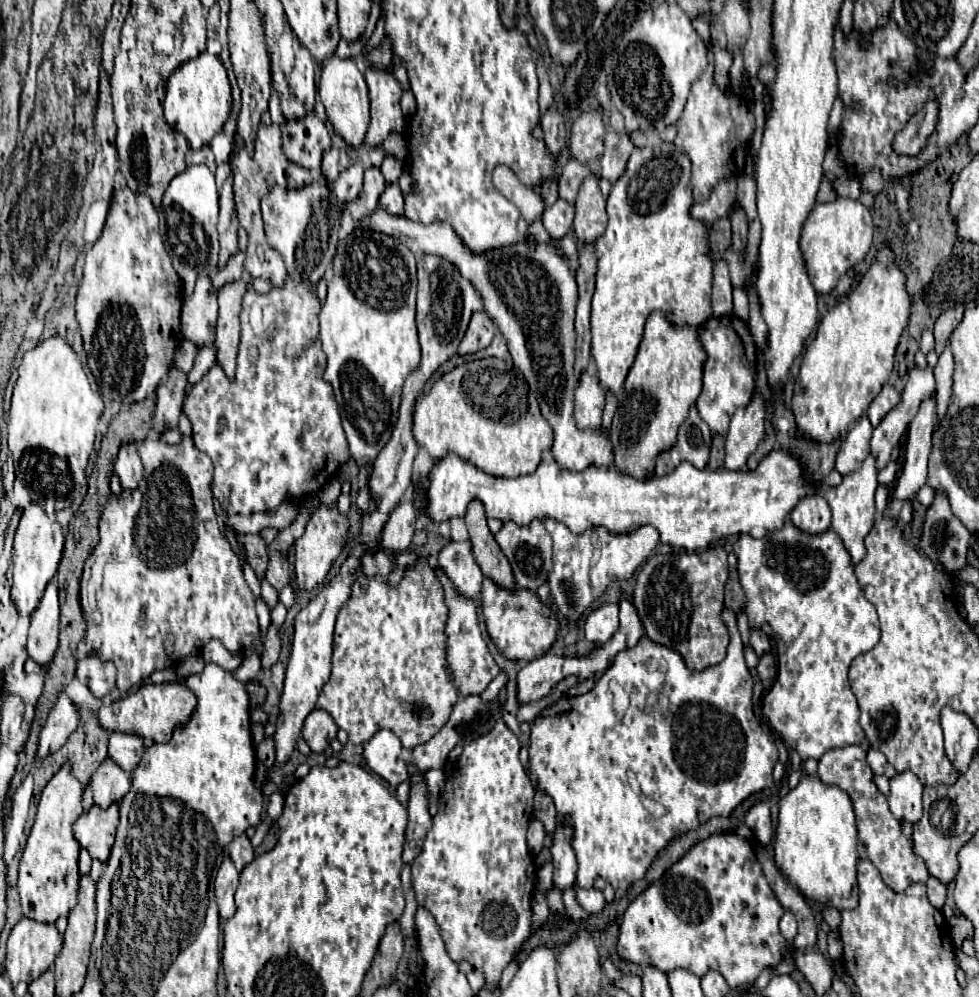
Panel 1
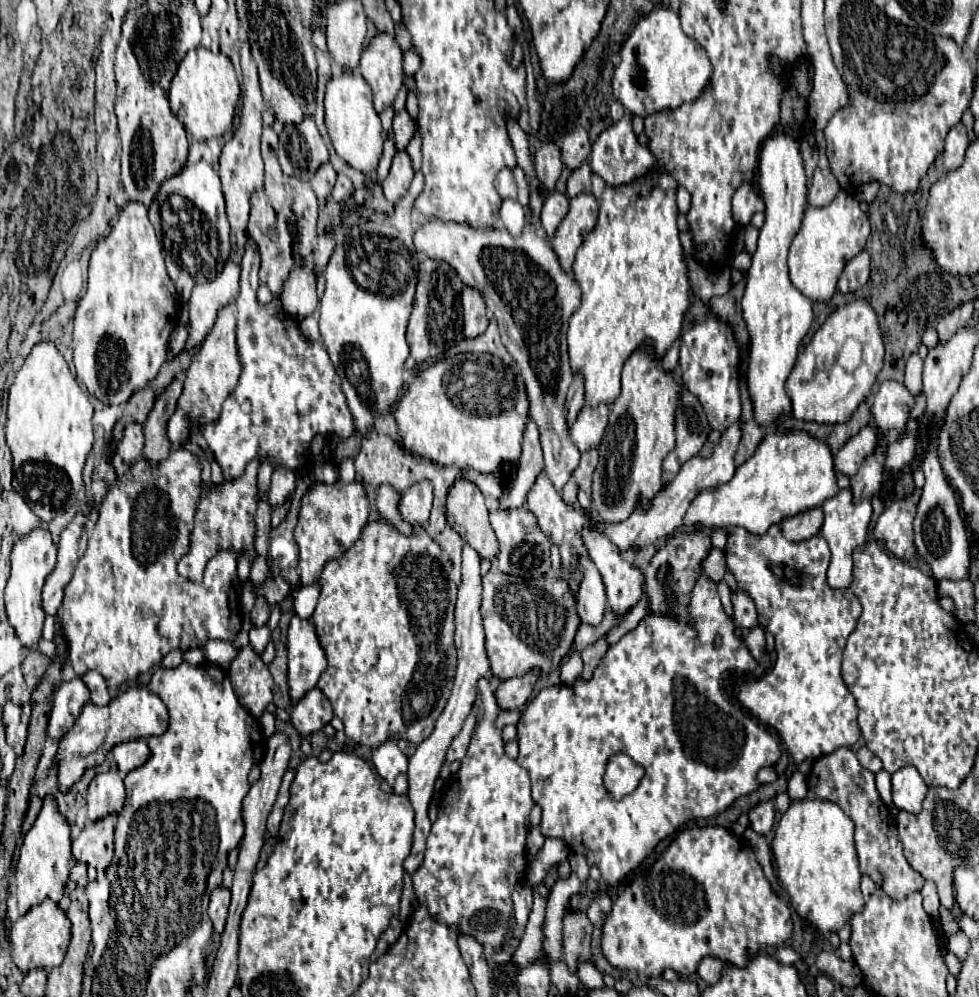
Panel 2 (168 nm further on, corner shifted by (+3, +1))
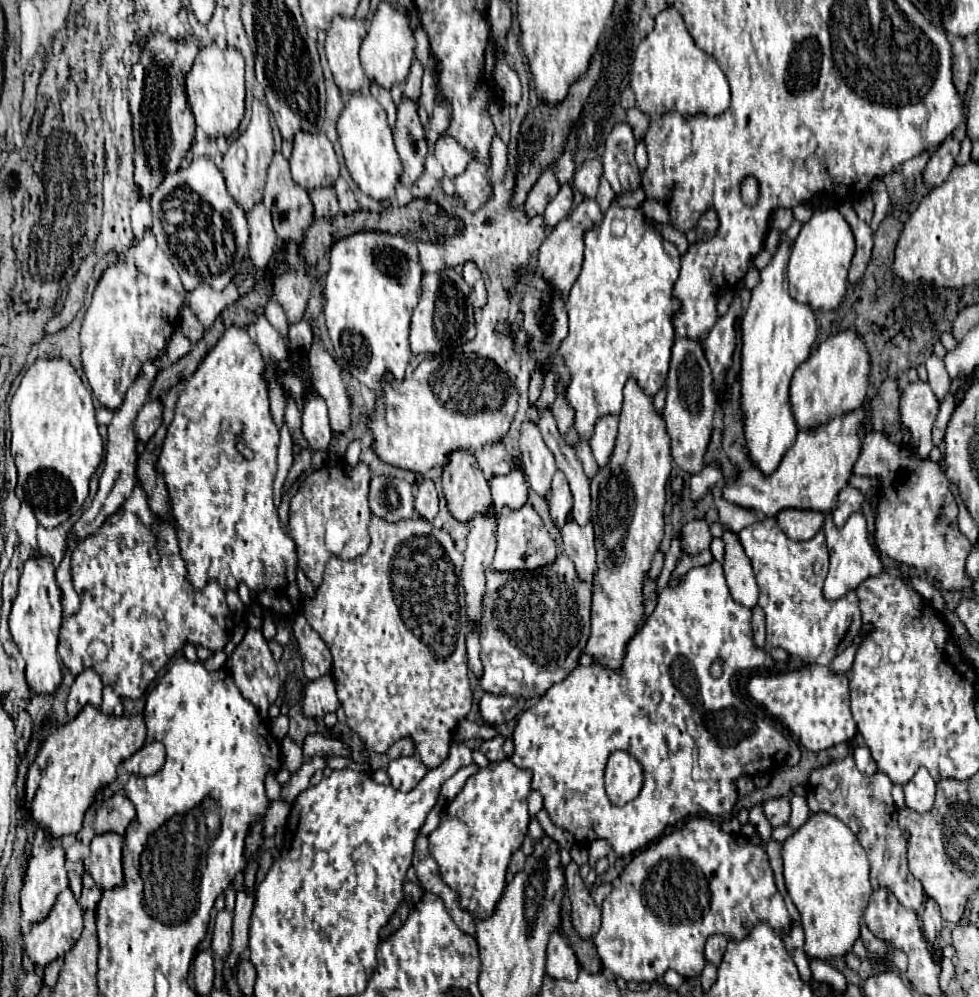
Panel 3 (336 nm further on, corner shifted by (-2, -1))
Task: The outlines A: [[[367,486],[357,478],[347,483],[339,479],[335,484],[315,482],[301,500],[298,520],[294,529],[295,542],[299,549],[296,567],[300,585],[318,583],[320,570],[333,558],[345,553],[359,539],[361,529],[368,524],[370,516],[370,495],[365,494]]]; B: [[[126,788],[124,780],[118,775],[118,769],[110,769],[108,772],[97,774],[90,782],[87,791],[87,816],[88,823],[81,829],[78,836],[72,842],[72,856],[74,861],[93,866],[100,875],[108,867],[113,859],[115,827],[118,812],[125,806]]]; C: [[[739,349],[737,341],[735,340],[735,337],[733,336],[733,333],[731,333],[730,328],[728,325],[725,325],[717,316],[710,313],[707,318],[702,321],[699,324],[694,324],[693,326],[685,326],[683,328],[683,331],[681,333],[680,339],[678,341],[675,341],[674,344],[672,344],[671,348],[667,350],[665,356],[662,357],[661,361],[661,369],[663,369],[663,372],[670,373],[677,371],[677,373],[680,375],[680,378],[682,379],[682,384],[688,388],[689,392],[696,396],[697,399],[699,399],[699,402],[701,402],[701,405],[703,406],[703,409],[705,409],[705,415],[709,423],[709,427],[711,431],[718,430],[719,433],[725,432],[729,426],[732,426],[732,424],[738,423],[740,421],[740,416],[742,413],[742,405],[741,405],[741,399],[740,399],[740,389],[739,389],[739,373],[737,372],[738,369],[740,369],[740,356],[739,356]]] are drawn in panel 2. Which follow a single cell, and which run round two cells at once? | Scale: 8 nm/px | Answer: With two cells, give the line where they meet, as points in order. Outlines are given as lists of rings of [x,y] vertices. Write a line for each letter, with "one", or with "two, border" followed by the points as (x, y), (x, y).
A: one
B: two, border (117, 815), (109, 813), (95, 821), (88, 822)
C: two, border (679, 340), (678, 355), (676, 370)

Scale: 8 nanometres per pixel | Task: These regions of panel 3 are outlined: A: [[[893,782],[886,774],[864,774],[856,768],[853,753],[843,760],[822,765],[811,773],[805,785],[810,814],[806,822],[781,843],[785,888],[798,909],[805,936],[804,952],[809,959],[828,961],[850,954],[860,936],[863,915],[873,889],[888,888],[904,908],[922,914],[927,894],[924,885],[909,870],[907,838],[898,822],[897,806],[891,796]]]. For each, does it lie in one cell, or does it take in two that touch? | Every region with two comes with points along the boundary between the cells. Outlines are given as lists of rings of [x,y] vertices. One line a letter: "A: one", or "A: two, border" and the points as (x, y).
A: two, border (810, 813), (815, 811), (831, 813), (852, 832), (866, 854), (868, 878), (873, 888)

